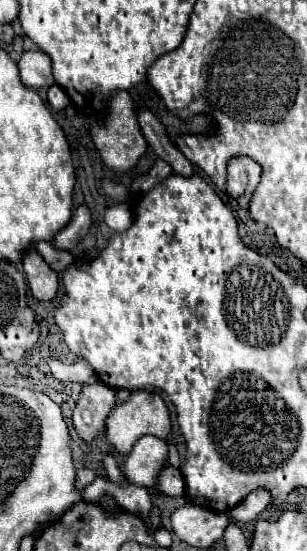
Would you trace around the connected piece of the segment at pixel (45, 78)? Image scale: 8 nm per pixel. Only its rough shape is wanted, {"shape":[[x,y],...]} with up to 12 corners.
{"shape":[[41,50],[23,52],[17,66],[27,88],[55,84],[51,58]]}

